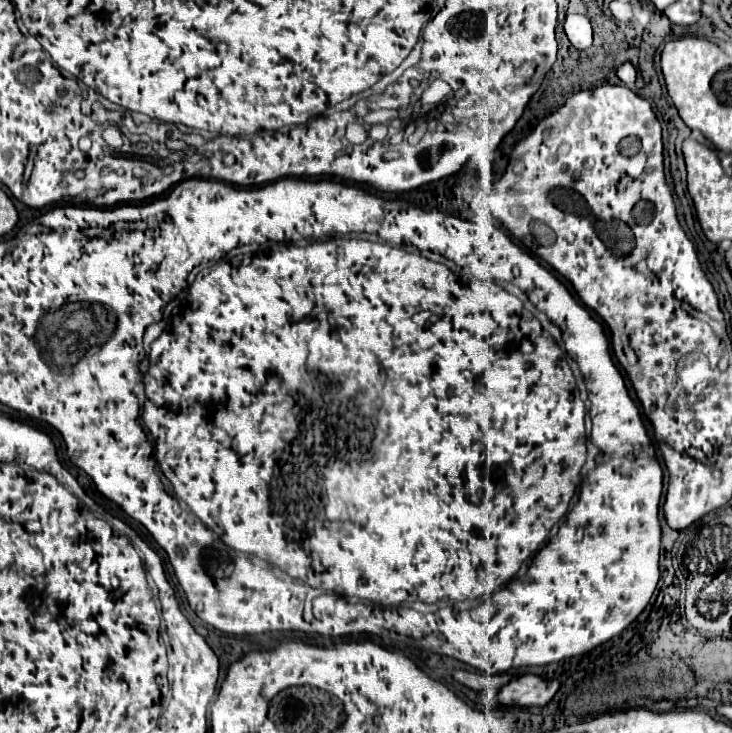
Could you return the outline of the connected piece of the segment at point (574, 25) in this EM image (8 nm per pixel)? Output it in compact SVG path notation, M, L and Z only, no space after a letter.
M568 15L564 21L564 31L576 49L588 49L592 45L592 27L584 15Z

